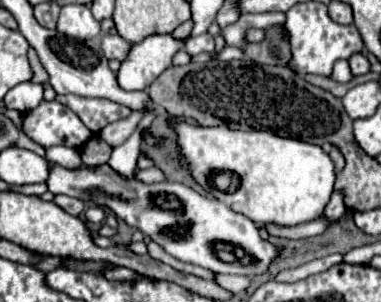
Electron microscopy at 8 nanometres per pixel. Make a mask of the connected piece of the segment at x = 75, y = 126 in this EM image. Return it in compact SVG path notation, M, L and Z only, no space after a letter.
M42 101L36 109L24 113L22 131L42 147L66 145L72 149L82 149L94 133L58 101Z

